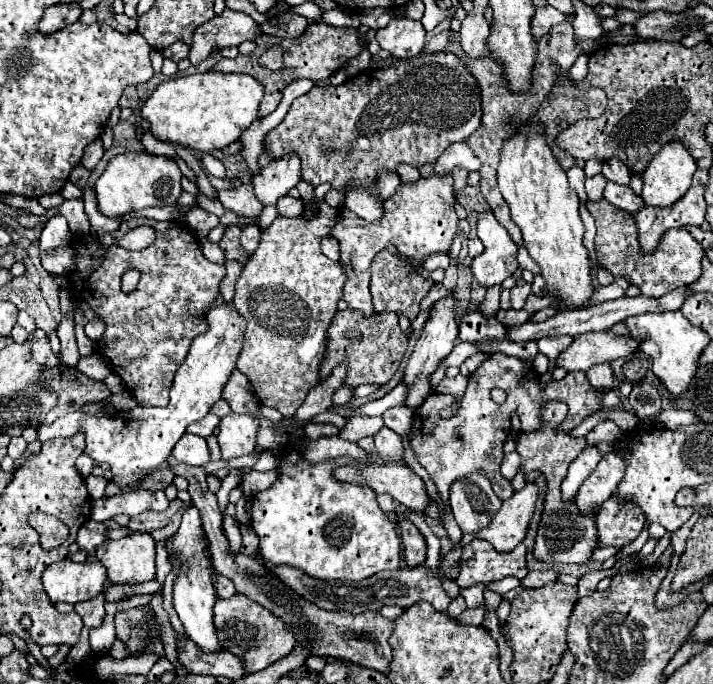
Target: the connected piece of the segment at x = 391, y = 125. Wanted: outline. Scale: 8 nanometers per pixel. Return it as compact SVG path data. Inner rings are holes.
M439 52L439 54L427 54L421 58L411 58L405 62L399 62L387 70L370 70L362 72L353 77L353 80L347 80L341 86L315 86L311 88L311 92L299 96L293 100L291 110L287 112L285 120L271 130L265 140L263 140L263 150L269 154L271 160L283 158L285 154L297 154L301 158L301 180L309 182L311 186L319 186L319 184L329 184L333 190L369 190L371 194L377 194L377 180L379 180L379 170L387 170L387 172L397 172L399 164L411 164L415 168L421 168L423 164L435 164L435 160L445 152L445 148L449 148L455 142L465 142L481 124L481 98L479 98L479 88L475 78L465 70L463 62L453 56L451 52Z

